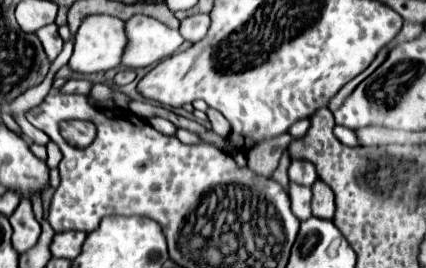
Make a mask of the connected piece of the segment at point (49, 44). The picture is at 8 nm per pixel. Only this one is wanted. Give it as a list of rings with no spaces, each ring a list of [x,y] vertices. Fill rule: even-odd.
[[[56,24],[42,26],[42,28],[36,32],[36,36],[40,38],[40,42],[42,42],[42,46],[44,46],[44,50],[46,50],[48,58],[50,58],[50,62],[52,62],[52,60],[60,54],[60,50],[62,50],[62,38],[58,36],[58,26],[56,26]]]

